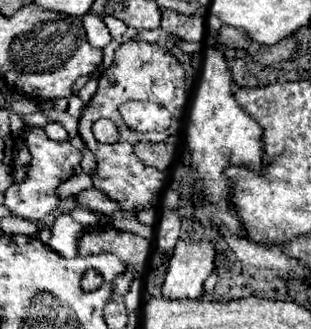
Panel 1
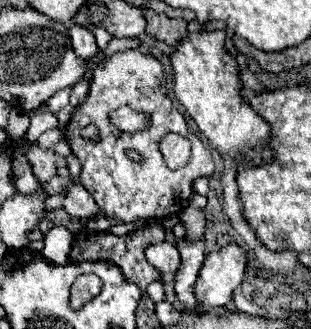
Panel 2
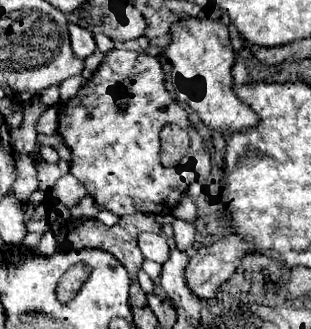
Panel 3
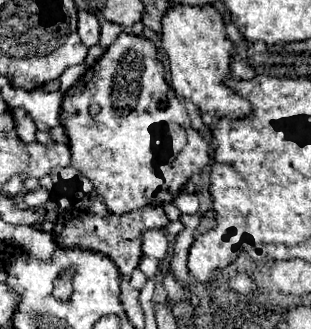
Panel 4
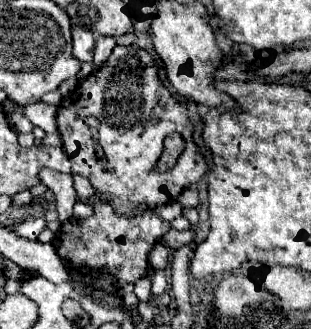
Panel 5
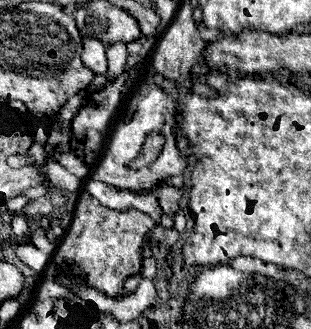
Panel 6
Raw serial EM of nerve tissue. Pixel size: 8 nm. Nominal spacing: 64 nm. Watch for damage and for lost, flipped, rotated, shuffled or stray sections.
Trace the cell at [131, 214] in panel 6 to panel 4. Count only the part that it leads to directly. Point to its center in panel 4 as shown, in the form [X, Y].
[119, 237]

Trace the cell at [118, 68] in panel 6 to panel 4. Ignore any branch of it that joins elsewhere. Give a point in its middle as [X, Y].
[110, 31]

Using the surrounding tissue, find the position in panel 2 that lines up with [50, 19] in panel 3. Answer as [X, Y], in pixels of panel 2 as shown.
[51, 30]

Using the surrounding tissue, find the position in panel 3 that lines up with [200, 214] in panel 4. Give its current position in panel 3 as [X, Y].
[199, 227]

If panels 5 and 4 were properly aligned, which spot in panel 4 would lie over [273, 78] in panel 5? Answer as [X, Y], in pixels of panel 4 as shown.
[278, 72]

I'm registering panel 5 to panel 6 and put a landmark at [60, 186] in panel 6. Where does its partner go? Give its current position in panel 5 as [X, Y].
[51, 181]

